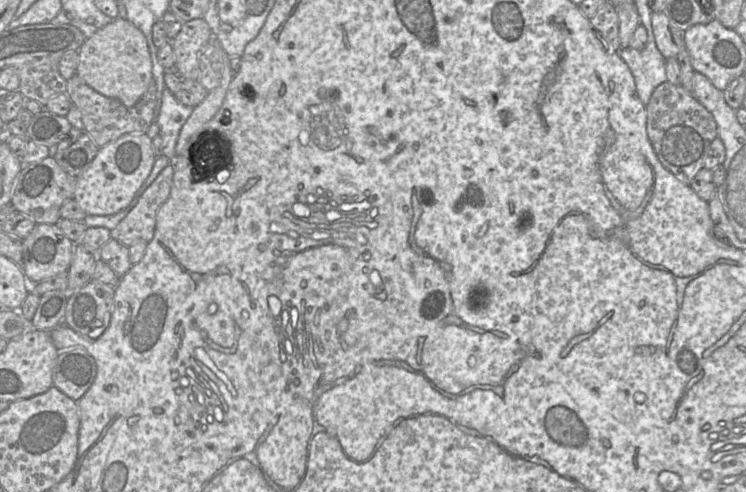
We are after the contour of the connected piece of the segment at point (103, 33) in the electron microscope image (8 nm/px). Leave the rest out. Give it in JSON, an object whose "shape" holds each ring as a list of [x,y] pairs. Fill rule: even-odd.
{"shape":[[[117,18],[87,38],[78,49],[76,75],[100,94],[133,107],[152,80],[152,59],[146,36],[126,18]]]}

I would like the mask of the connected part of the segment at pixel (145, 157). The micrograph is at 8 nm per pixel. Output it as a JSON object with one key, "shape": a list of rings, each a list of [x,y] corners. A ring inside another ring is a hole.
{"shape":[[[129,133],[101,147],[90,167],[77,177],[73,200],[87,216],[113,215],[127,208],[149,177],[158,156],[152,139],[144,133]]]}

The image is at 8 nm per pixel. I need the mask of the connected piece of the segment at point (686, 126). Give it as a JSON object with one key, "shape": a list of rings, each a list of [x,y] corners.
{"shape":[[[667,81],[655,88],[645,108],[647,135],[657,158],[674,176],[689,185],[704,168],[711,142],[718,137],[713,115],[680,84]]]}

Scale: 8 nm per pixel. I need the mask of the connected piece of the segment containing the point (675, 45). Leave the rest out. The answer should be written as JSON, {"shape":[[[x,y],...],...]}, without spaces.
{"shape":[[[652,12],[651,27],[656,46],[663,57],[677,58],[685,48],[684,31],[673,27],[663,12]]]}

